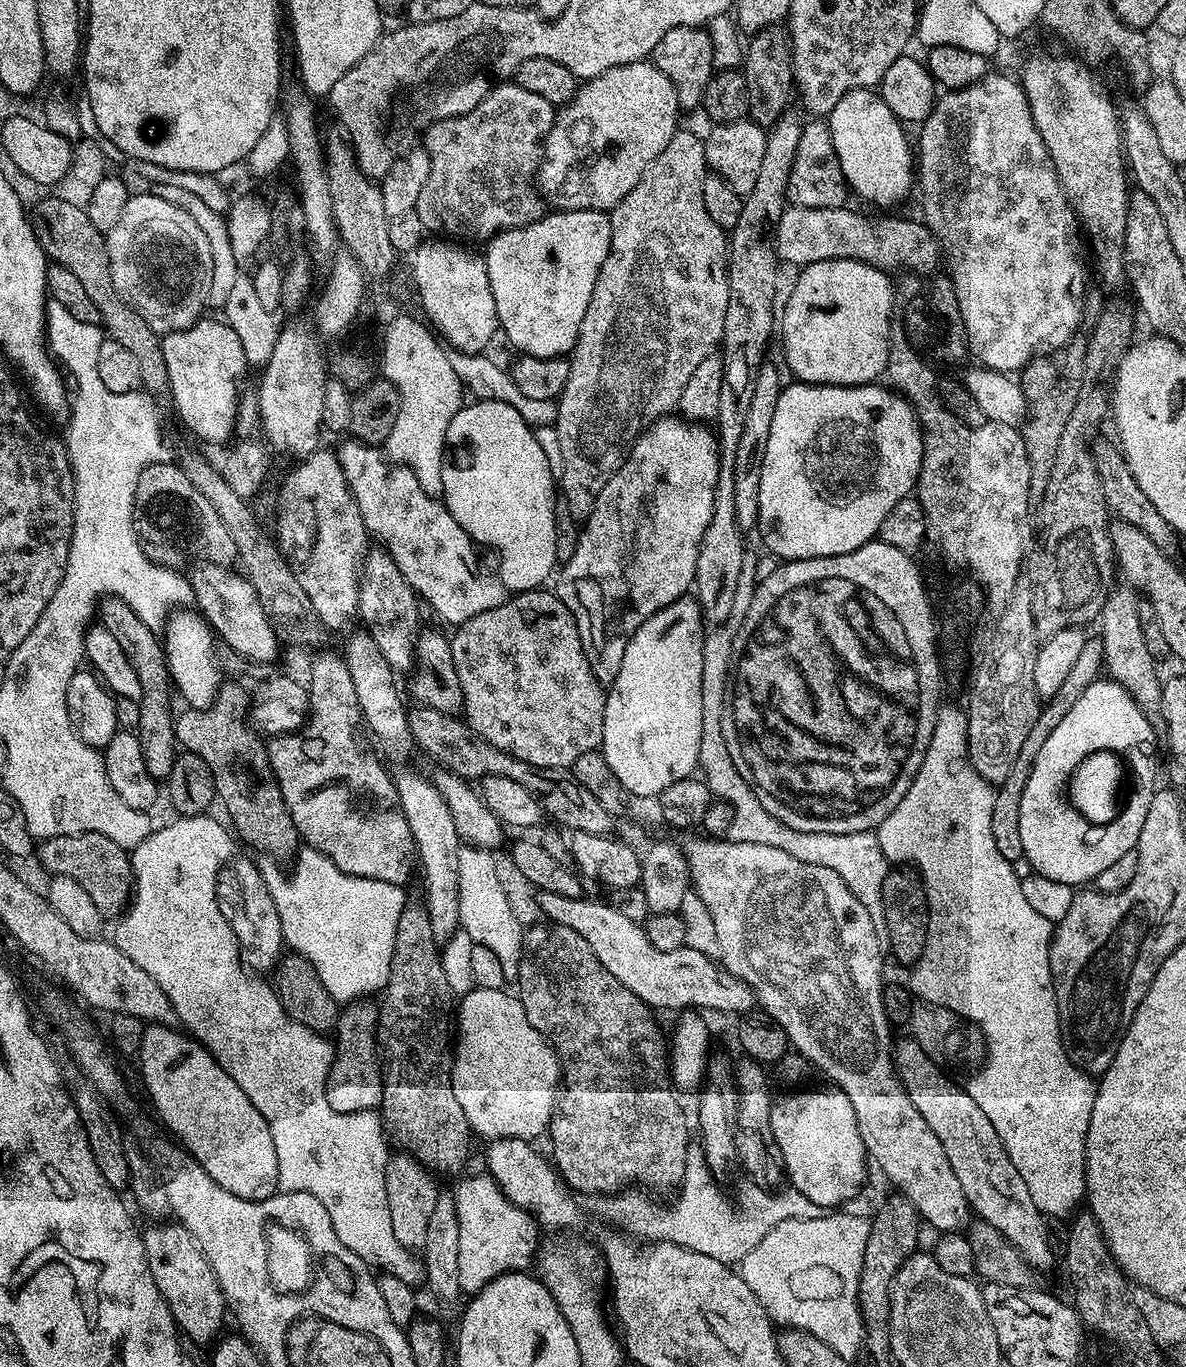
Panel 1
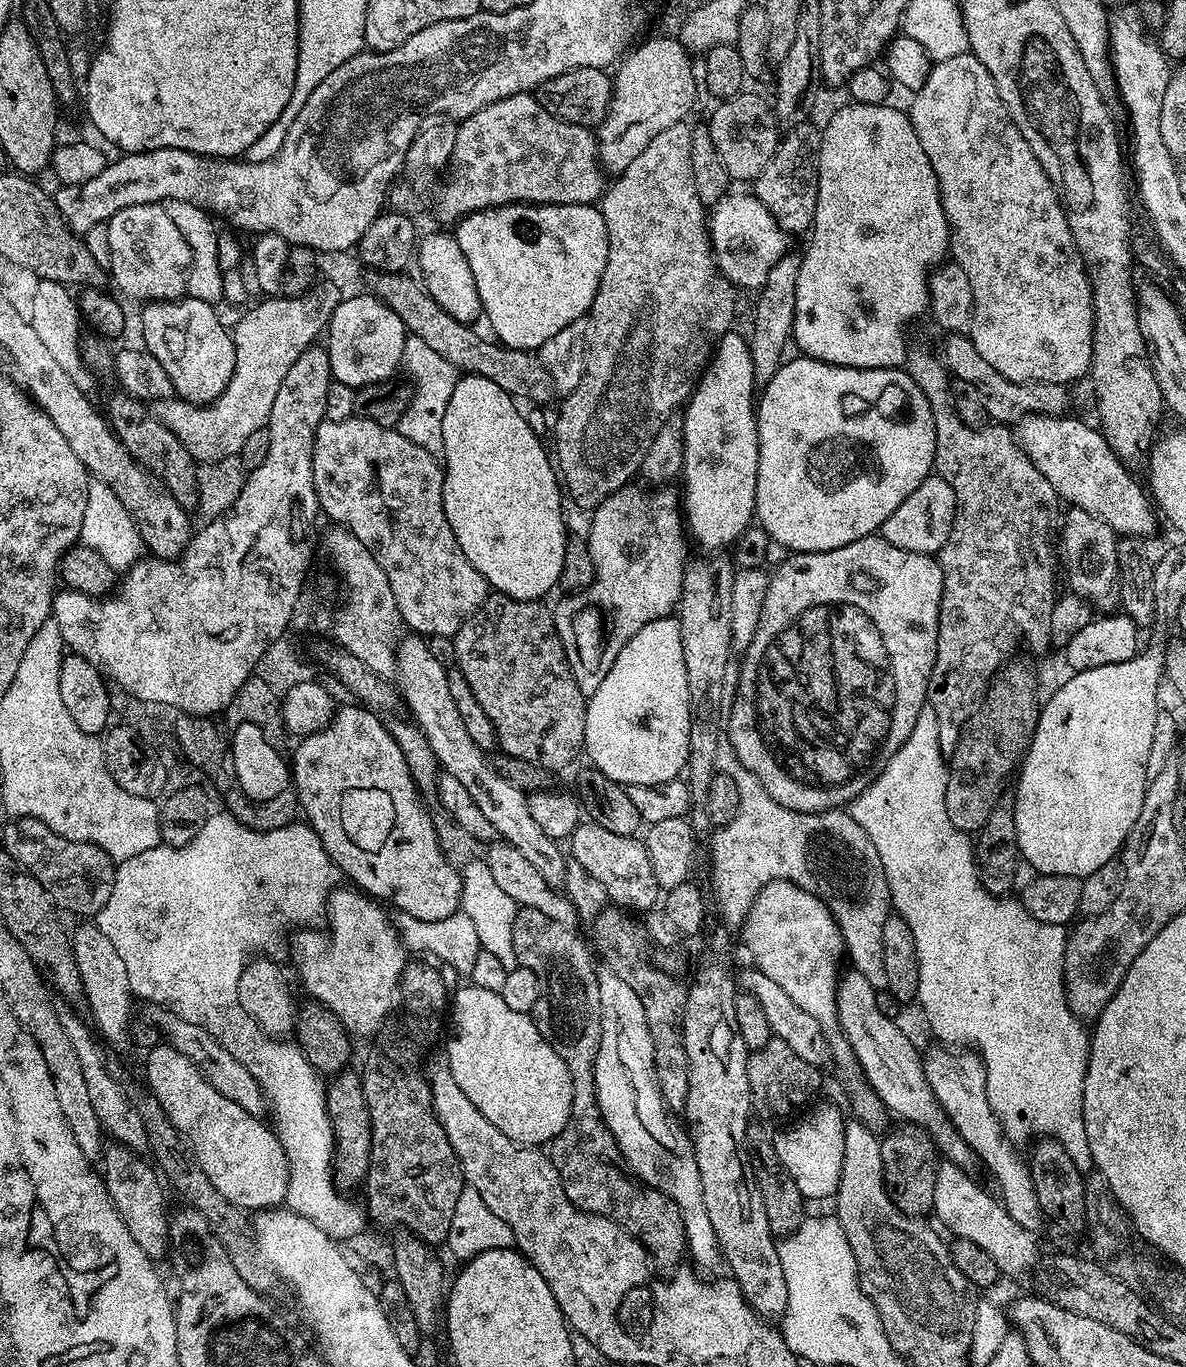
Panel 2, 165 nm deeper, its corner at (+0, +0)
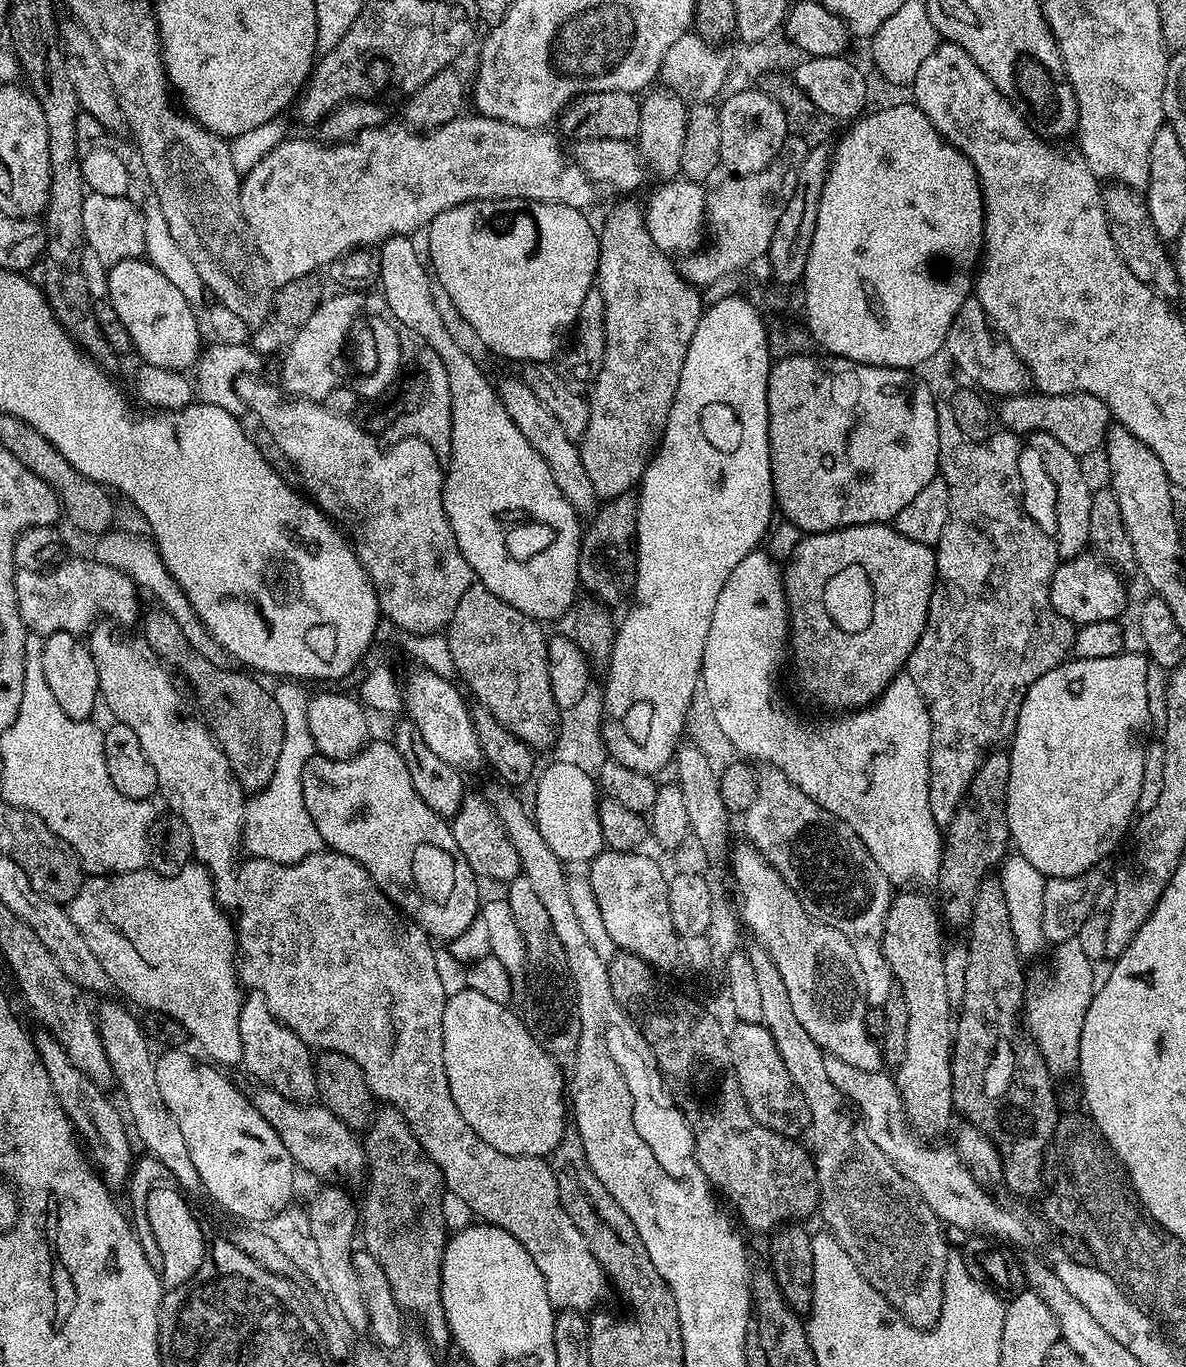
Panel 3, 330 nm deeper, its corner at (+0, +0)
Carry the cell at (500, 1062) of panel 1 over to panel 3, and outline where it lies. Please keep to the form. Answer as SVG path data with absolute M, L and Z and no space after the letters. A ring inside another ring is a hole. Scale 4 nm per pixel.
M464 988L452 992L442 1014L442 1054L450 1098L458 1106L458 1114L466 1118L466 1126L494 1150L507 1156L551 1157L558 1142L564 1137L564 1104L566 1108L566 1076L542 1046L528 1031L527 1023L516 1016L511 1007L490 1002L482 994Z

